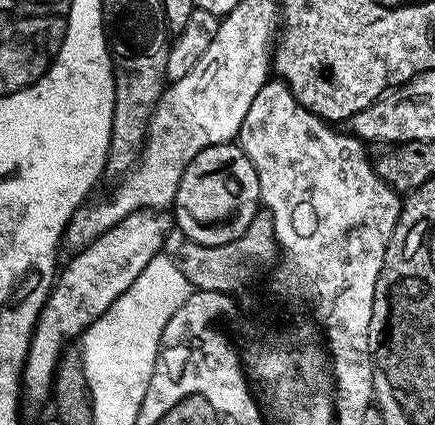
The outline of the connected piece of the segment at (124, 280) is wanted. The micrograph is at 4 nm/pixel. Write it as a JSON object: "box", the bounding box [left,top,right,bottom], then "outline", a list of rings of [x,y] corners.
{"box":[21,210,173,404],"outline":[[[155,210],[134,212],[117,226],[102,232],[86,248],[78,249],[64,268],[62,265],[53,291],[35,323],[35,333],[31,335],[21,385],[22,395],[26,399],[28,396],[33,403],[39,404],[52,395],[59,359],[64,349],[74,341],[71,339],[82,337],[87,327],[97,322],[97,318],[101,318],[101,314],[105,314],[105,310],[109,310],[109,306],[113,306],[113,302],[117,302],[117,298],[125,294],[133,282],[137,282],[137,274],[141,274],[141,270],[145,270],[145,266],[164,251],[163,235],[170,228],[173,228],[170,215]]]}

